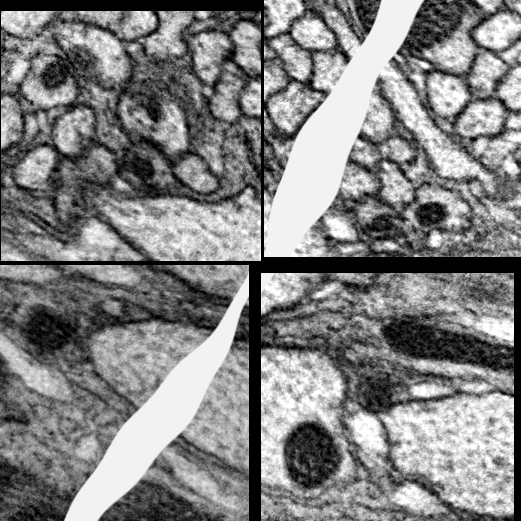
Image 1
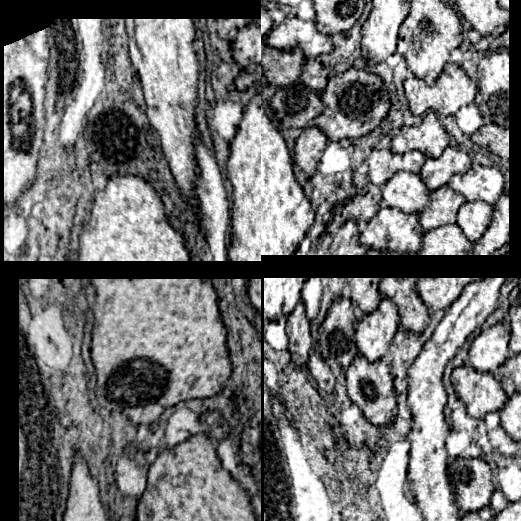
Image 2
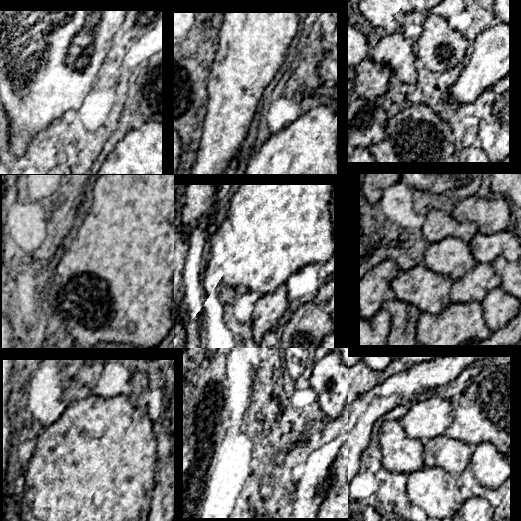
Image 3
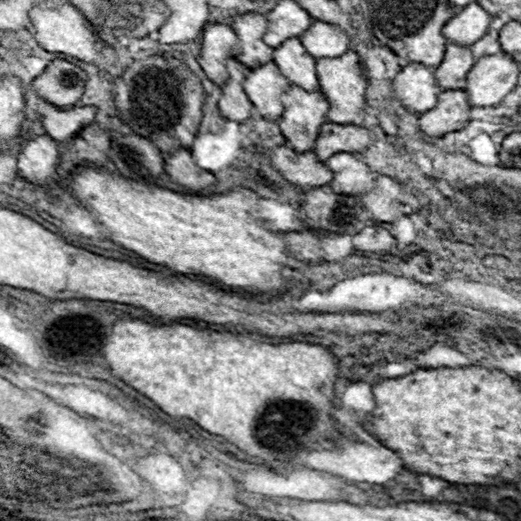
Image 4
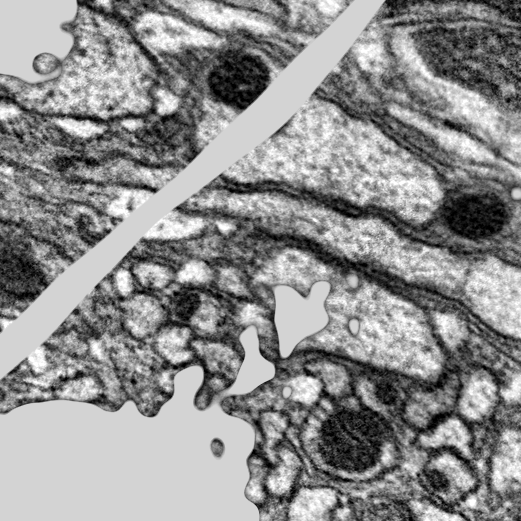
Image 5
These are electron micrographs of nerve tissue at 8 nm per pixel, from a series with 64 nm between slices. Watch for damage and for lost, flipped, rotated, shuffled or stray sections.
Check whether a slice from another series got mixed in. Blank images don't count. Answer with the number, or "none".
none

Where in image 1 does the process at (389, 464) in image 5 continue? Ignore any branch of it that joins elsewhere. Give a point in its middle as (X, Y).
(157, 118)

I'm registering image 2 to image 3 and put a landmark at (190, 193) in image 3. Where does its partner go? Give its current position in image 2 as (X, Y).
(192, 226)

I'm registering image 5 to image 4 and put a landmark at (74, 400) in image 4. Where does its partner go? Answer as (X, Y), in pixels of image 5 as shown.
(471, 145)

